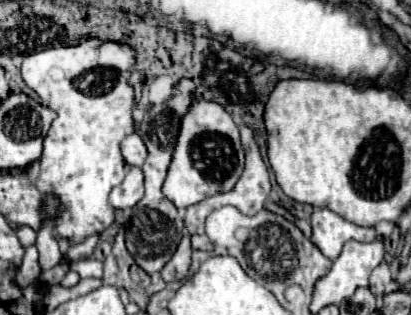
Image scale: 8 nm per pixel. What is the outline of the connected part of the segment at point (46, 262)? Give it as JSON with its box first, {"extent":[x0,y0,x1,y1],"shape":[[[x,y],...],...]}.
{"extent":[37,220,63,270],"shape":[[[47,220],[43,224],[43,228],[39,230],[37,234],[37,250],[39,250],[39,266],[41,270],[49,270],[53,266],[57,266],[63,258],[61,250],[59,250],[59,242],[55,240],[55,234],[53,234],[53,226],[55,222],[53,220]]]}

